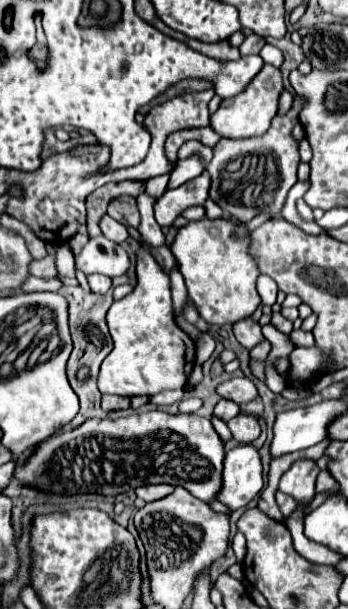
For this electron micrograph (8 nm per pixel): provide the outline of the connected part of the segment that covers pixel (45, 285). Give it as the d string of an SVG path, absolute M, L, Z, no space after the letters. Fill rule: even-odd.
M30 277L22 289L24 291L58 291L62 287L60 279L40 279L40 277Z

